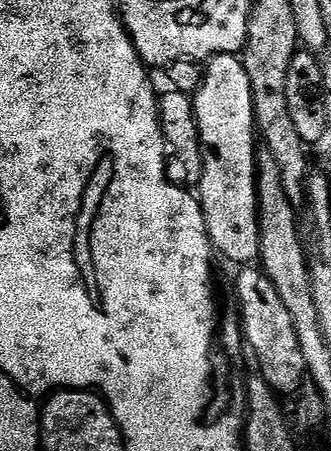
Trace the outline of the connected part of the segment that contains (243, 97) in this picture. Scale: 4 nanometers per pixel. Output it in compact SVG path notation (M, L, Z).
M235 54L213 57L203 70L200 88L192 103L198 123L204 174L198 186L212 248L236 267L248 267L260 259L260 213L256 209L258 130L250 75Z

